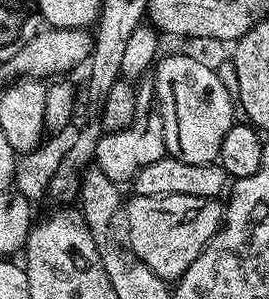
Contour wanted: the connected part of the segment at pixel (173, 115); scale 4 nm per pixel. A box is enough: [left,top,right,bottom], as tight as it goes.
[151,56,235,164]

